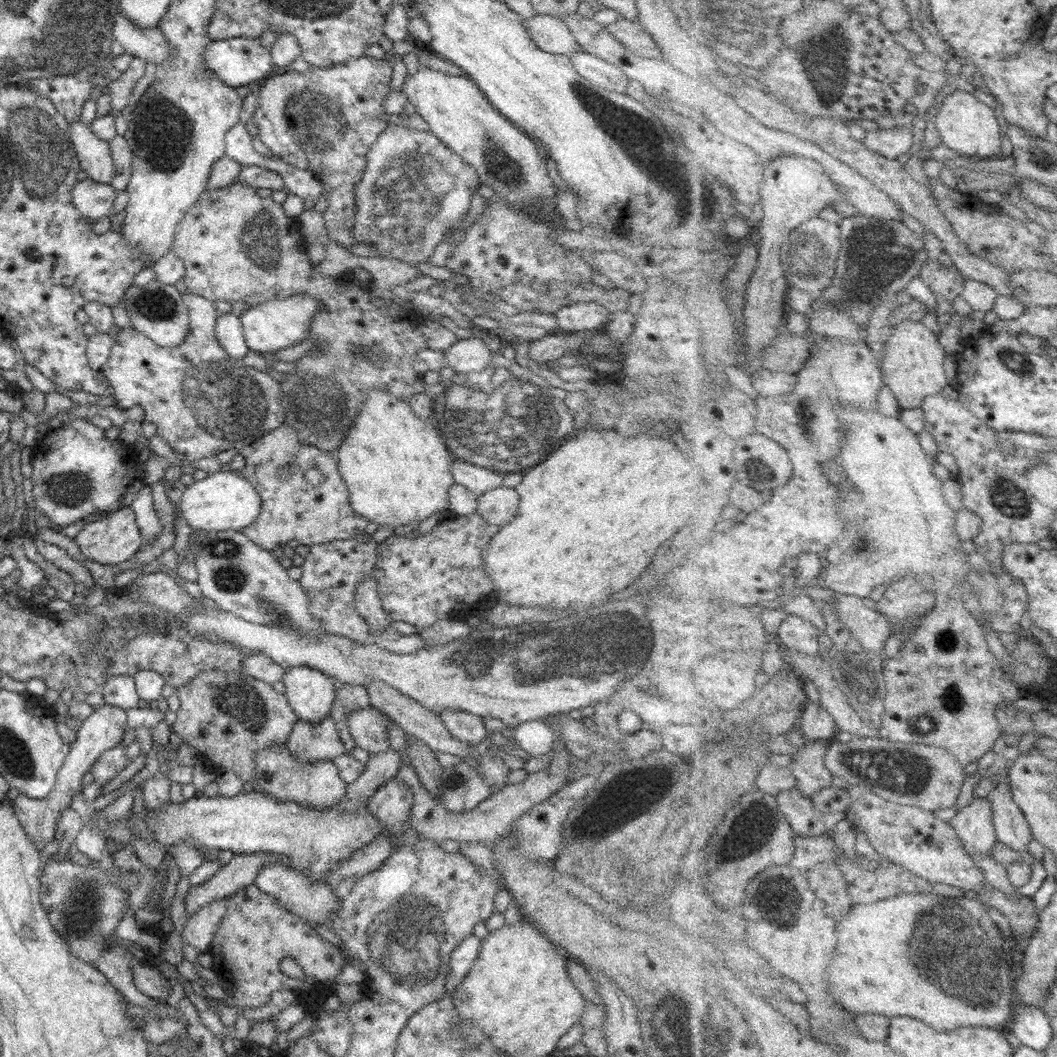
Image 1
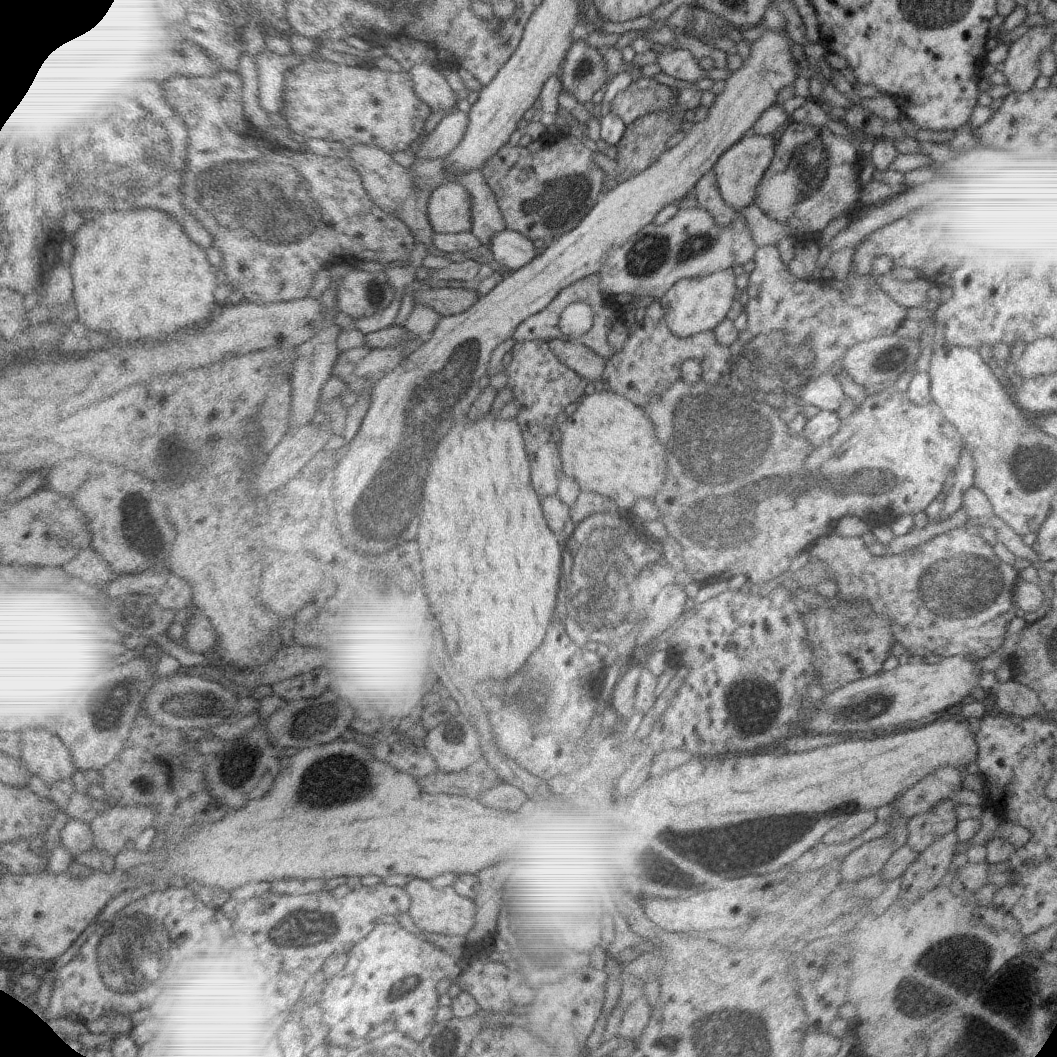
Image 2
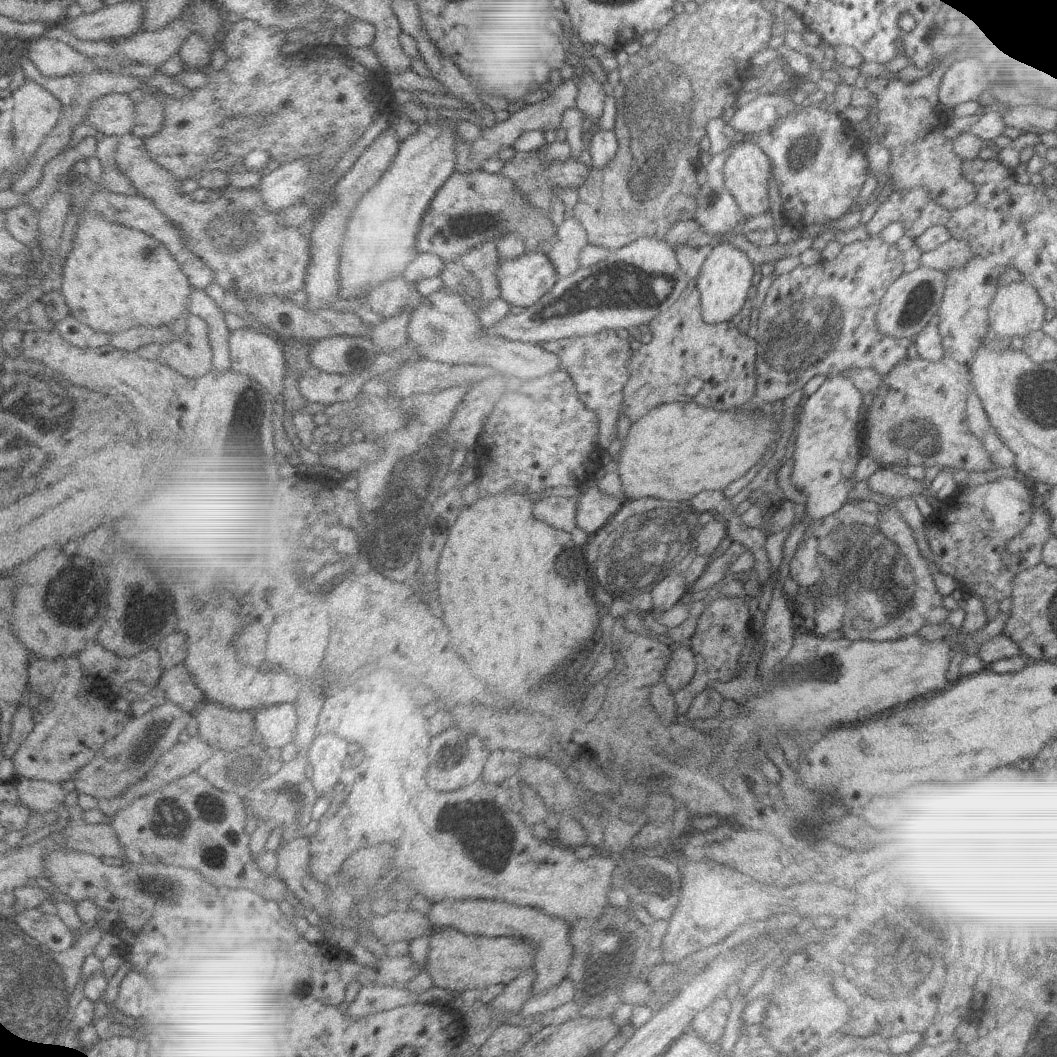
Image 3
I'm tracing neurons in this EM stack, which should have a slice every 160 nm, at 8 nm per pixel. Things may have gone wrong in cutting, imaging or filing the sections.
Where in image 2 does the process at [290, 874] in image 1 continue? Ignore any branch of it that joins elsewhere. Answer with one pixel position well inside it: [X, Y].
[447, 135]

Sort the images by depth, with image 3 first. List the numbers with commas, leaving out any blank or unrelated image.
3, 1, 2

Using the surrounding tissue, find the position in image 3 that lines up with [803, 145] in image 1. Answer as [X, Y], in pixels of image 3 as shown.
[749, 927]

